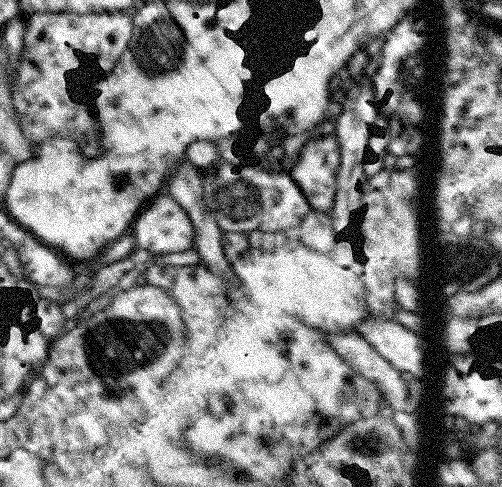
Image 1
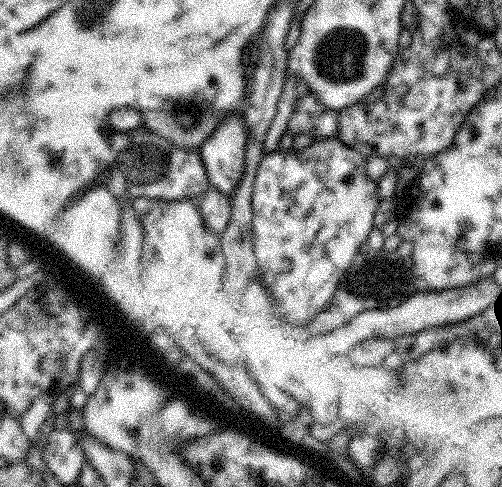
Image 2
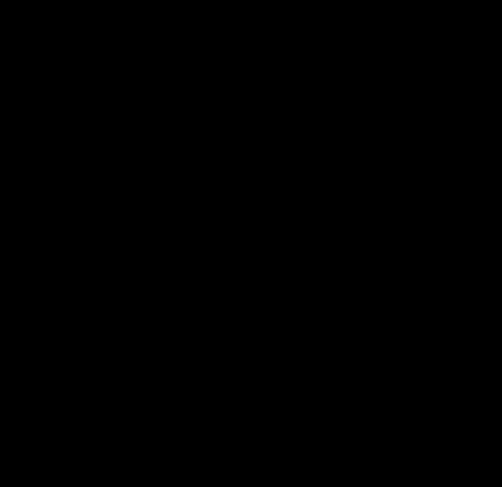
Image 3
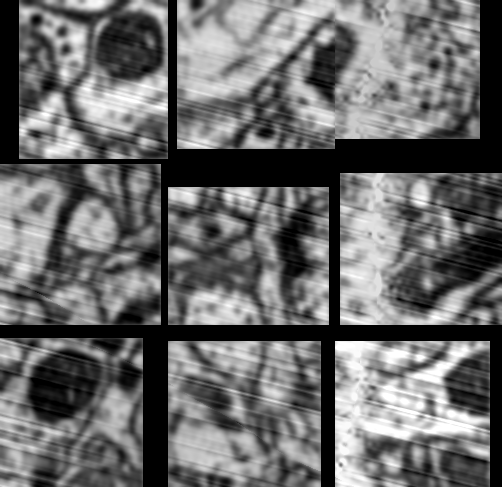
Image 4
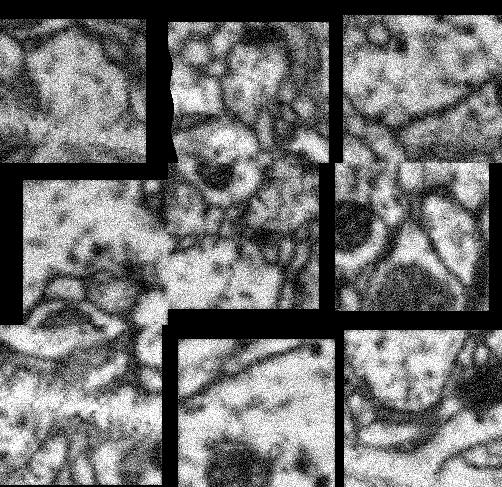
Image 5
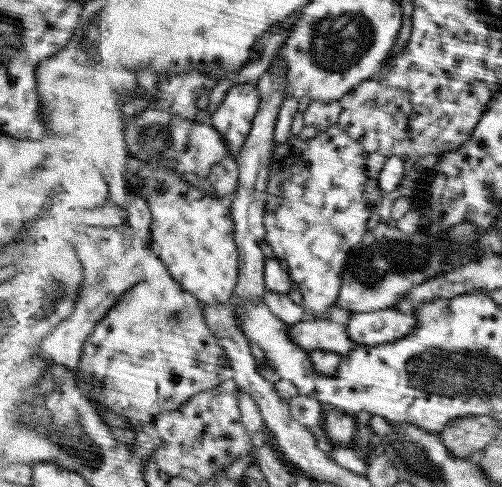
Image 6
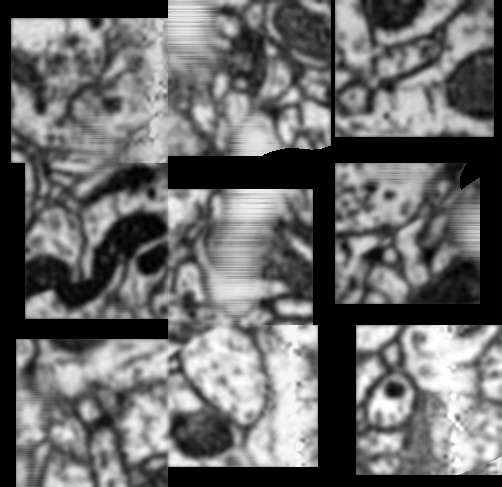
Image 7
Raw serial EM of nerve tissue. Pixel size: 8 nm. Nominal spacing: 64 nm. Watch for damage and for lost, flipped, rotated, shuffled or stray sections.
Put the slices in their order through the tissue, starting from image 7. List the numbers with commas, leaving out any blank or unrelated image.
7, 4, 6, 1, 2, 5

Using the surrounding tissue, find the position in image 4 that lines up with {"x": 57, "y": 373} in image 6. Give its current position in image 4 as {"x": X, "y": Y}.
{"x": 111, "y": 449}

